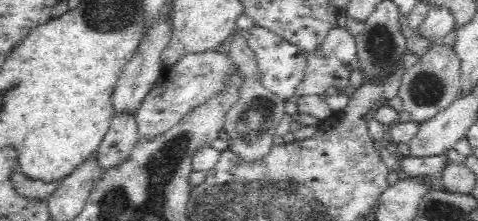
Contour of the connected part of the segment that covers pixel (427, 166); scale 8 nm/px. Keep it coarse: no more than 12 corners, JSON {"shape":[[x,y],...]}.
{"shape":[[446,153],[403,156],[408,177],[421,178],[430,190],[444,191],[441,174]]}

